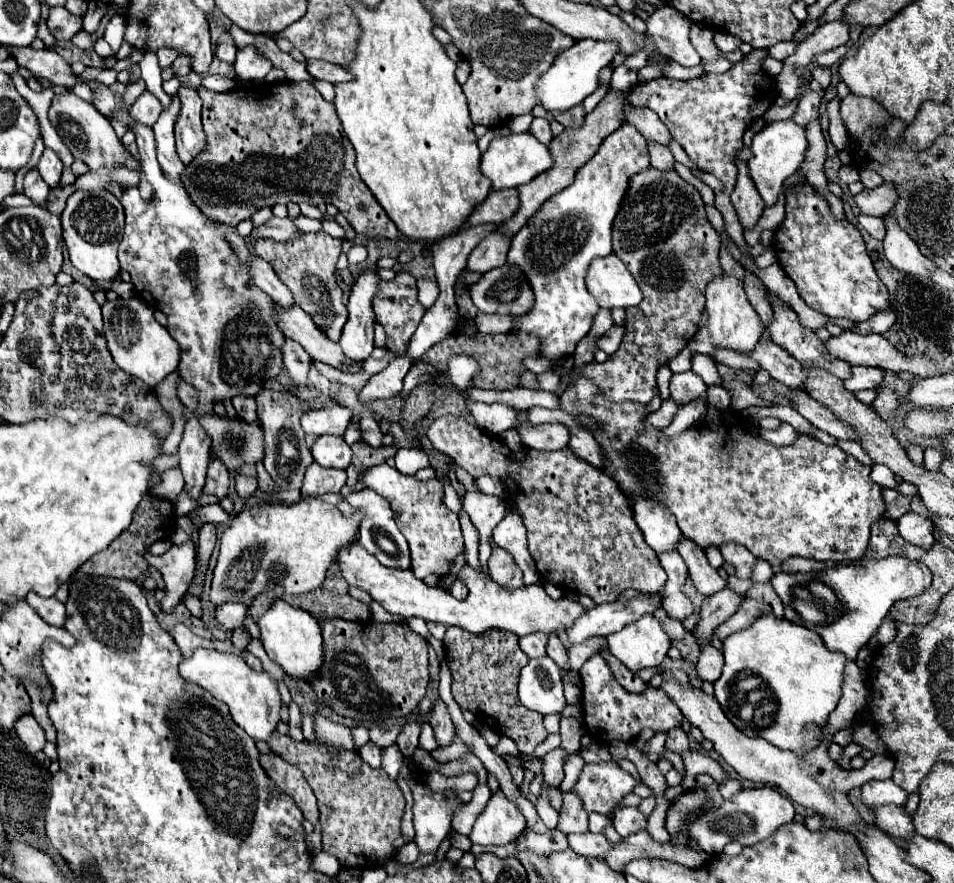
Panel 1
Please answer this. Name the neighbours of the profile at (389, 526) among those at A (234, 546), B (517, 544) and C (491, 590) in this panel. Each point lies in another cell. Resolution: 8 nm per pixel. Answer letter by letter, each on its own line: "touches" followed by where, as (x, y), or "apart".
A: touches (359, 522)
B: apart
C: touches (379, 560)

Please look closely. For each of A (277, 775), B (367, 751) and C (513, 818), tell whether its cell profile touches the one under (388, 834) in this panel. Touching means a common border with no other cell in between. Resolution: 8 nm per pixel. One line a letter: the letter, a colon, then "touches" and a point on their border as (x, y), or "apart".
A: touches (303, 777)
B: touches (366, 761)
C: apart

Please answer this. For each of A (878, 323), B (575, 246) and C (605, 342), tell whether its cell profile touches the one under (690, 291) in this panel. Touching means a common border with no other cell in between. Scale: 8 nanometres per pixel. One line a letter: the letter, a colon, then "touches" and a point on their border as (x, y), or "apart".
A: apart
B: touches (620, 205)
C: touches (620, 342)

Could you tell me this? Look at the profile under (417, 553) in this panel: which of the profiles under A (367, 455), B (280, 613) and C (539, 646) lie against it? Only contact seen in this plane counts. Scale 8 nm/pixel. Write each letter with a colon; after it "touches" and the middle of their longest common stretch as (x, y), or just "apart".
A: touches (369, 469)
B: apart
C: apart

